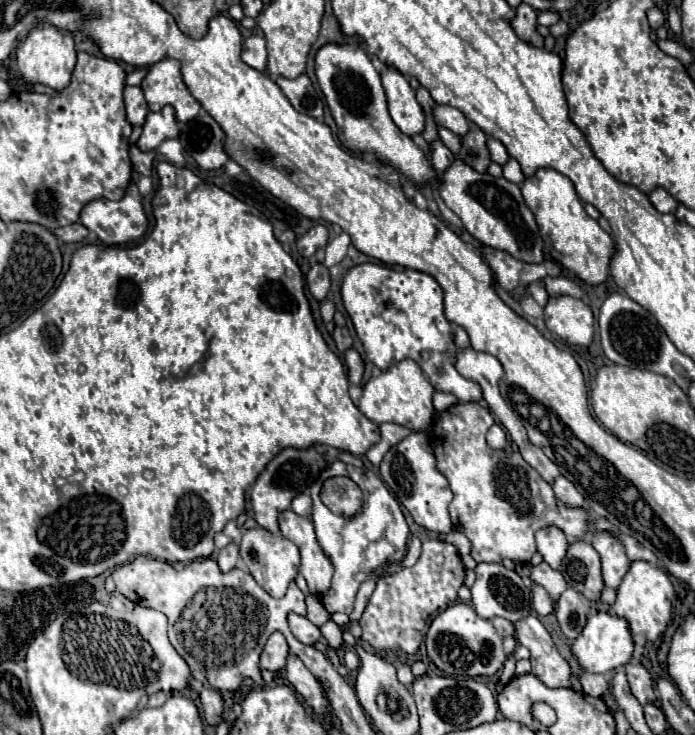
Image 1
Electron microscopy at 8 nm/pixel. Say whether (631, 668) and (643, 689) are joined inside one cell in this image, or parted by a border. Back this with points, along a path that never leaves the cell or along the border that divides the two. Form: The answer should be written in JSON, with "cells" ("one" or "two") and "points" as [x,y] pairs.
{"cells":"one","points":[[644,677]]}

